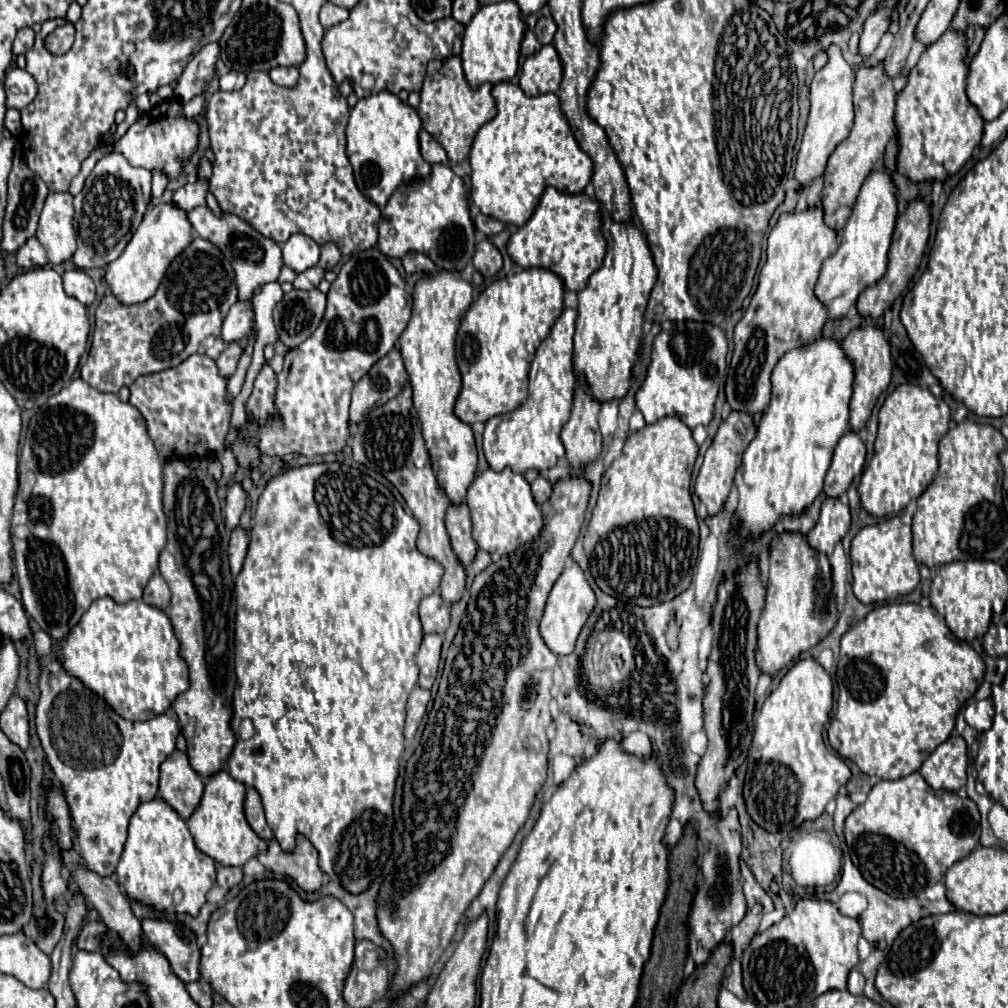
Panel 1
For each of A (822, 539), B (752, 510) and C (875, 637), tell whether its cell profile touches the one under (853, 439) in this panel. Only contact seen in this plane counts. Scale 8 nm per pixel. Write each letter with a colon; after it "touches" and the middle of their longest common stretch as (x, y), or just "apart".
A: touches (833, 497)
B: touches (831, 460)
C: apart

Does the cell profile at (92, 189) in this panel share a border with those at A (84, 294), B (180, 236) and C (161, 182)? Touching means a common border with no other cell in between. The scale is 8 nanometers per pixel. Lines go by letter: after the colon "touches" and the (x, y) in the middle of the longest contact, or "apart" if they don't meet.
A: touches (82, 270)
B: touches (129, 240)
C: touches (151, 185)

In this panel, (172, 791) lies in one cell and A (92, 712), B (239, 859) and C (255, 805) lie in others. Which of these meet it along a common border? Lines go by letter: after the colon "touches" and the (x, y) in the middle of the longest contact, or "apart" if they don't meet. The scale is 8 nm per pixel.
A: touches (159, 771)
B: touches (200, 801)
C: apart

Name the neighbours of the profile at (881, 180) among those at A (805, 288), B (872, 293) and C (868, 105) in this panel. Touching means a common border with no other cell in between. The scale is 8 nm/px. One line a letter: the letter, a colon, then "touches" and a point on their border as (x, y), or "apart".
A: touches (819, 276)
B: touches (887, 257)
C: touches (857, 195)

